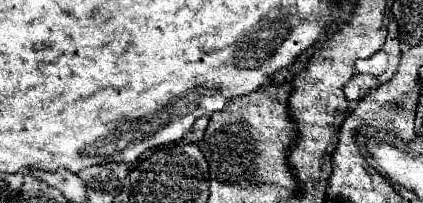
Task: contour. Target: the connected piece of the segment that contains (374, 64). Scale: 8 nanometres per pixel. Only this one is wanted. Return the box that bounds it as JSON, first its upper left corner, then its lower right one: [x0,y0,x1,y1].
[356,50,388,76]

